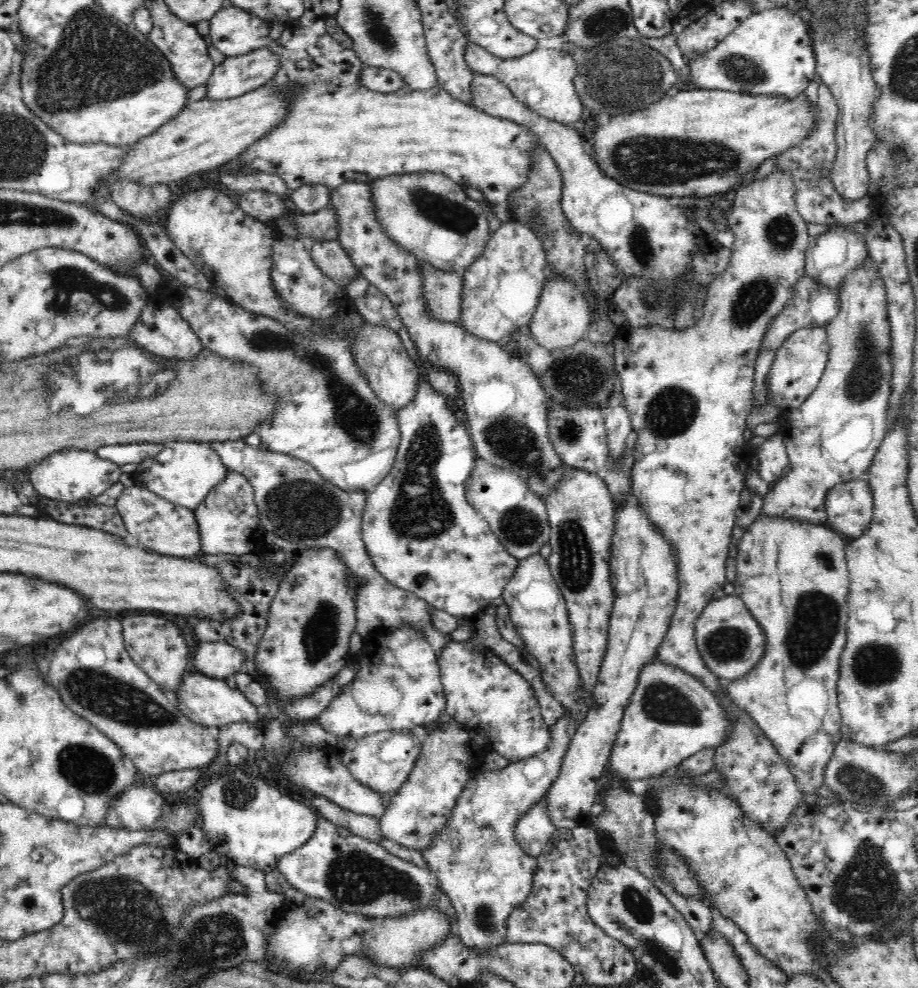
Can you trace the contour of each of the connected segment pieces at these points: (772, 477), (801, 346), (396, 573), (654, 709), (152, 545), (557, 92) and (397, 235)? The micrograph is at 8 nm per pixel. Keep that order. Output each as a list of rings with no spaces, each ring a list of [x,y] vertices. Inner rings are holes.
[[[782,432],[769,436],[757,449],[751,449],[751,453],[758,458],[759,474],[765,482],[772,483],[781,479],[784,468],[789,464]]]
[[[825,327],[802,328],[793,332],[776,350],[768,374],[768,401],[785,411],[797,409],[818,386],[829,359],[830,345]]]
[[[420,376],[418,392],[416,392],[414,400],[406,408],[398,410],[396,415],[398,417],[398,425],[400,425],[400,445],[397,458],[390,474],[367,496],[362,522],[362,538],[366,549],[368,549],[368,555],[372,559],[372,564],[388,583],[417,598],[422,598],[423,601],[426,601],[433,608],[443,610],[452,616],[465,618],[473,615],[478,609],[487,607],[492,600],[503,596],[507,583],[514,576],[514,570],[518,568],[519,560],[506,551],[500,539],[490,529],[489,523],[484,520],[484,516],[476,511],[467,501],[466,480],[471,478],[472,469],[474,469],[478,456],[475,452],[473,440],[466,431],[466,426],[462,425],[462,422],[454,415],[454,411],[450,410],[446,399],[429,385],[427,377],[424,379],[424,377]]]
[[[652,658],[642,668],[638,676],[638,686],[630,698],[630,704],[624,710],[620,731],[614,740],[607,768],[605,769],[604,784],[610,781],[620,781],[628,784],[632,780],[648,779],[657,777],[665,771],[678,767],[683,760],[694,756],[696,752],[704,748],[716,749],[726,742],[728,734],[733,730],[733,722],[718,697],[694,675],[688,674],[685,670],[660,662]]]
[[[136,485],[124,488],[115,506],[137,544],[164,556],[196,558],[201,554],[199,525],[192,510],[168,502],[158,494]]]
[[[470,42],[465,49],[465,61],[474,73],[495,76],[514,93],[519,102],[548,120],[571,126],[583,115],[584,104],[578,98],[577,87],[574,86],[577,61],[564,49],[536,49],[520,58],[502,60]]]
[[[412,172],[412,174],[390,174],[369,183],[372,189],[374,212],[382,224],[384,233],[390,240],[408,253],[412,253],[421,262],[427,262],[438,270],[448,270],[463,275],[478,260],[488,242],[491,233],[489,220],[479,201],[470,198],[462,185],[450,180],[441,172]]]

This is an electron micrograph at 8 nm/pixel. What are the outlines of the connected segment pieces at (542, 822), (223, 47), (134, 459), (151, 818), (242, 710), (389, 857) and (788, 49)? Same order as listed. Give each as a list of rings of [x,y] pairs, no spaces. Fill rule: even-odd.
[[[544,796],[530,812],[518,818],[518,824],[514,826],[514,836],[522,850],[537,859],[556,829],[550,820]]]
[[[226,4],[210,18],[209,44],[224,56],[248,54],[270,44],[270,27],[243,9]]]
[[[134,442],[124,445],[102,446],[97,450],[99,458],[110,460],[119,466],[146,461],[155,458],[159,452],[165,450],[166,443]]]
[[[153,785],[130,786],[120,793],[120,798],[110,802],[102,826],[118,826],[129,831],[150,830],[163,816],[165,806],[164,798]]]
[[[201,672],[186,674],[182,678],[182,684],[178,686],[175,702],[184,716],[217,732],[221,727],[235,724],[235,722],[246,721],[260,725],[265,718],[264,710],[250,702],[245,694],[242,694],[235,681],[235,675],[216,679],[208,678]]]
[[[320,816],[317,818],[316,830],[312,838],[309,838],[306,844],[286,856],[282,856],[276,864],[276,869],[286,877],[286,881],[291,886],[304,892],[306,896],[326,900],[348,913],[358,913],[380,920],[382,918],[402,918],[420,908],[422,910],[437,908],[446,915],[452,926],[456,926],[458,922],[458,913],[456,913],[452,901],[441,887],[438,887],[439,880],[428,867],[420,868],[412,862],[394,856],[383,846],[368,841],[366,838],[342,837],[338,834],[334,823]]]
[[[777,7],[763,11],[761,14],[753,13],[714,49],[704,52],[702,56],[695,56],[694,54],[694,58],[687,61],[691,78],[693,78],[697,88],[787,98],[803,95],[808,83],[813,79],[817,65],[812,47],[813,41],[810,40],[808,33],[810,25],[802,20],[804,15],[800,8],[799,10],[788,11]]]

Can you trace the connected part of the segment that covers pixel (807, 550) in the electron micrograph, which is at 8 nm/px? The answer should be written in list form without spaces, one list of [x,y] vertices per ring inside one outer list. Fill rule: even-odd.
[[[762,515],[744,532],[738,544],[738,564],[733,581],[735,596],[744,601],[766,635],[766,650],[761,661],[744,676],[722,682],[719,688],[740,709],[753,718],[769,738],[791,773],[802,785],[802,792],[816,793],[825,784],[825,768],[842,736],[838,706],[838,666],[847,640],[849,622],[850,577],[845,559],[846,538],[829,526],[818,526],[798,519],[774,519]],[[804,680],[816,680],[816,696],[810,698],[808,686],[798,688],[798,702],[792,694],[794,686]]]

